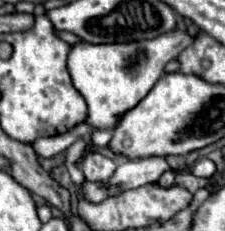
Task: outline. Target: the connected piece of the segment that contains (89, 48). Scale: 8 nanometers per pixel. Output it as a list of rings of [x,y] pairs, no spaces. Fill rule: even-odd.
[[[171,30],[151,40],[137,40],[137,42],[123,42],[123,44],[89,44],[79,40],[77,44],[73,44],[67,58],[67,68],[73,86],[81,92],[81,96],[89,106],[89,116],[83,124],[75,126],[65,134],[57,134],[51,138],[37,138],[33,142],[35,152],[41,154],[43,158],[51,158],[67,150],[79,138],[87,138],[91,128],[111,130],[113,124],[117,124],[117,116],[137,106],[153,88],[153,84],[161,78],[165,64],[177,58],[189,44],[193,44],[193,40],[195,38],[189,36],[187,32]]]

